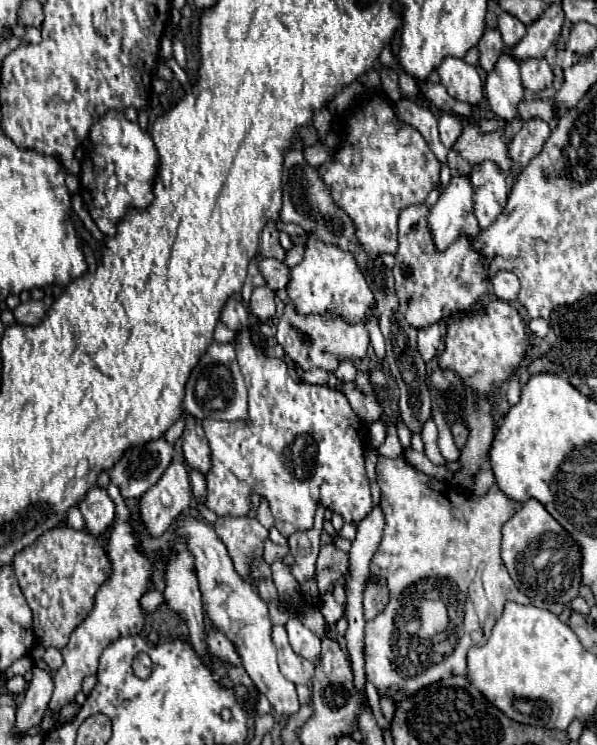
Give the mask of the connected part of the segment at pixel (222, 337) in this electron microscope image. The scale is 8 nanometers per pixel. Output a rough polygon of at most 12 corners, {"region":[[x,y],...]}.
{"region":[[217,323],[213,339],[219,343],[233,343],[235,333]]}

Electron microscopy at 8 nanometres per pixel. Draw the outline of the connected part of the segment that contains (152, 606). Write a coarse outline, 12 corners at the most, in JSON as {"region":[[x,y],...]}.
{"region":[[147,591],[139,599],[145,613],[155,611],[163,603],[163,595]]}

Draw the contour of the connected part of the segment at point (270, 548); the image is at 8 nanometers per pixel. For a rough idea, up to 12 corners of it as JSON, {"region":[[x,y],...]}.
{"region":[[269,539],[264,543],[263,559],[268,565],[288,553],[288,546]]}

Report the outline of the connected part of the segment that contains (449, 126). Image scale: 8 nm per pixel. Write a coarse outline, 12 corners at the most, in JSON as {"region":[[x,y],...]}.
{"region":[[441,113],[437,117],[439,139],[453,147],[461,135],[463,121],[457,115]]}

